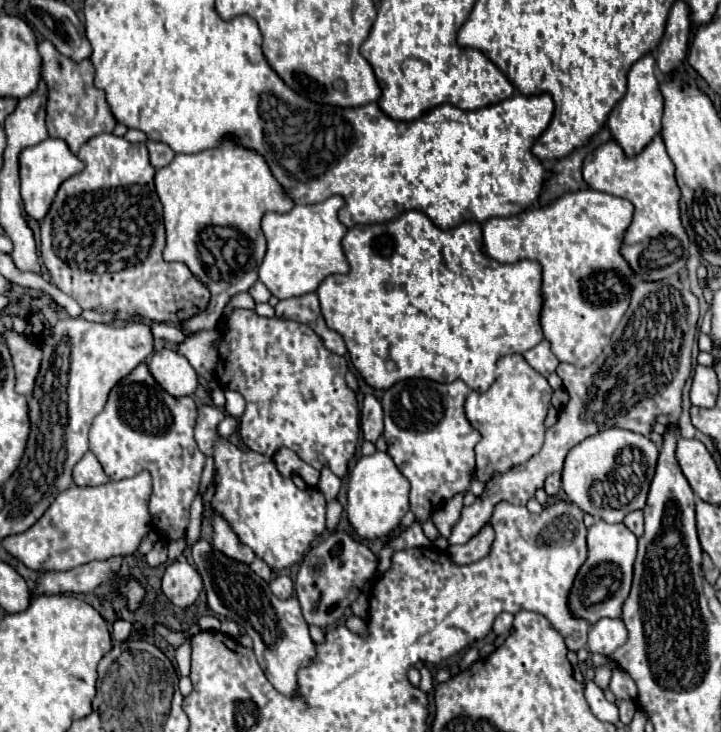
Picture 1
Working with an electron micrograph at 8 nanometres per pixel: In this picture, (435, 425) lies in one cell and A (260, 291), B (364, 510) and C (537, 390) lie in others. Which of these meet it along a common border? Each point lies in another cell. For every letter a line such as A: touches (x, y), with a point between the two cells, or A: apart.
A: apart
B: touches (403, 476)
C: touches (475, 428)

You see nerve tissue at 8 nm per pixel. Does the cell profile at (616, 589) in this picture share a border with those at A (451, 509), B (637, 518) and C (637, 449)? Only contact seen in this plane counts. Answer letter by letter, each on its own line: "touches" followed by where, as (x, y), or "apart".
A: apart
B: touches (630, 530)
C: touches (609, 522)

